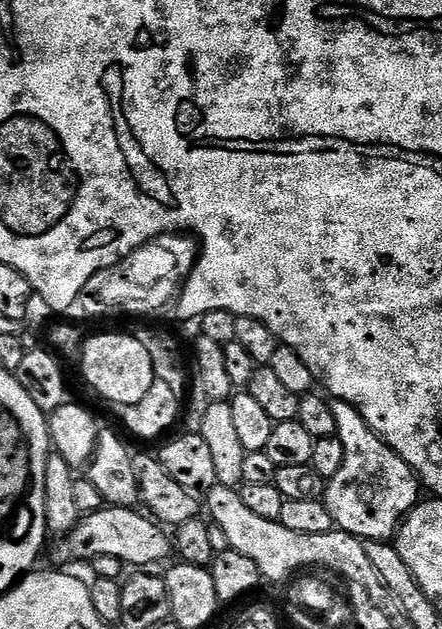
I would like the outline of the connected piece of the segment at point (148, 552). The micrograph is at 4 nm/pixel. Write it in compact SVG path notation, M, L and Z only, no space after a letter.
M120 505L104 507L95 513L86 514L73 527L73 531L62 536L60 541L63 542L56 547L55 557L59 561L90 563L101 555L113 555L113 559L122 561L127 567L155 567L151 565L165 560L173 553L172 538L162 532L166 533L138 508L122 509Z

